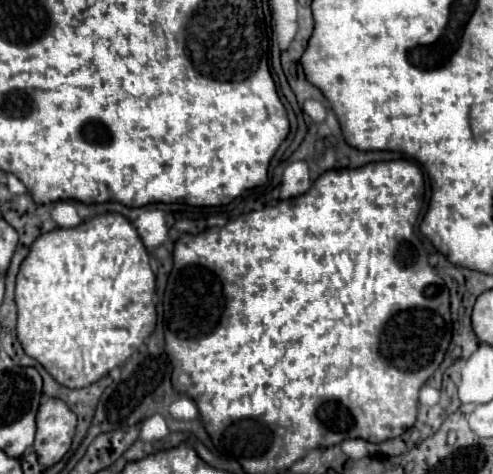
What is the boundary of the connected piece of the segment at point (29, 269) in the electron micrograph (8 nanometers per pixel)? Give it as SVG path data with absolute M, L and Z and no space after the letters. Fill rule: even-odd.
M108 212L108 214L102 214L102 216L94 216L90 222L82 222L80 226L74 226L74 228L56 228L50 234L38 236L32 242L32 246L28 250L28 256L20 264L20 272L18 272L18 278L16 278L16 306L18 306L16 338L22 344L24 352L30 358L38 360L46 368L46 372L56 382L60 382L62 386L66 386L66 388L84 388L84 386L90 386L92 382L96 382L102 376L106 376L112 368L124 364L124 360L134 350L138 350L142 346L142 342L152 334L152 330L156 326L156 308L154 308L154 302L152 302L154 286L156 286L156 276L152 272L148 252L142 246L142 240L138 238L138 232L134 230L132 222L128 218L124 218L122 214Z

